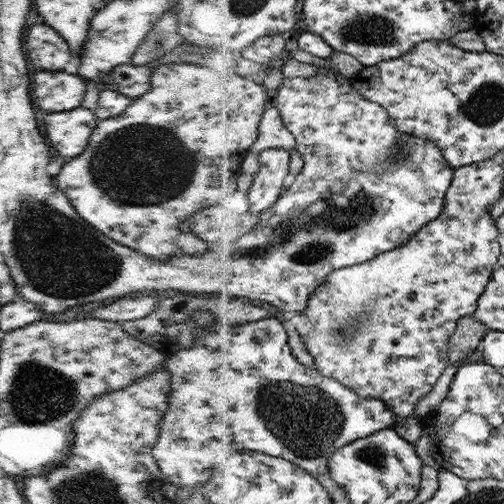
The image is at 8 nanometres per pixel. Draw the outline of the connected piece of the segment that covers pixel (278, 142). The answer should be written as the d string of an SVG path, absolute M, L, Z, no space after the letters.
M271 104L264 113L259 140L256 141L251 152L261 154L266 149L274 148L286 148L292 151L298 145L296 135L286 126L281 110L277 105Z

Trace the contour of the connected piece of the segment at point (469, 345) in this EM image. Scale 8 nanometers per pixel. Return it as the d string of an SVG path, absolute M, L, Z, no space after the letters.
M472 315L464 317L459 322L455 335L451 338L450 358L451 364L463 361L474 352L490 330L483 322Z

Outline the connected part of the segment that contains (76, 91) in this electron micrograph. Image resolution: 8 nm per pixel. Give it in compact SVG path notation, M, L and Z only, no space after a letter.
M39 69L34 75L32 97L49 113L72 110L81 106L88 83L78 74Z

